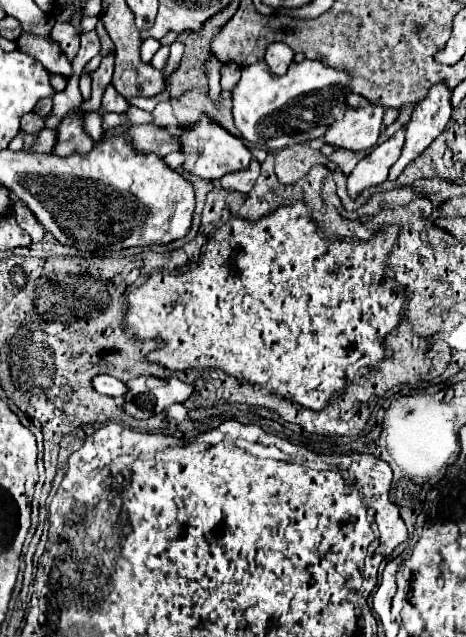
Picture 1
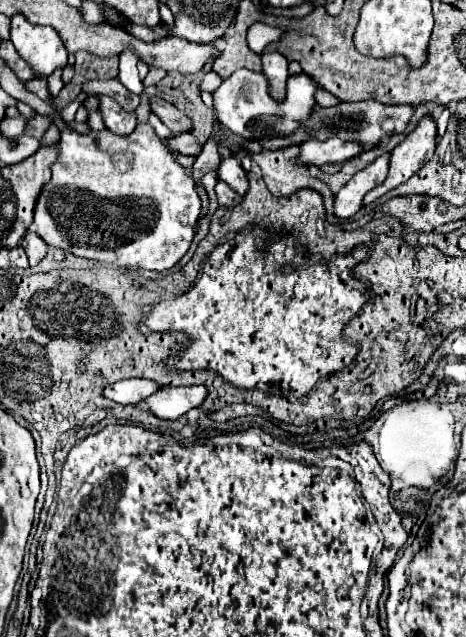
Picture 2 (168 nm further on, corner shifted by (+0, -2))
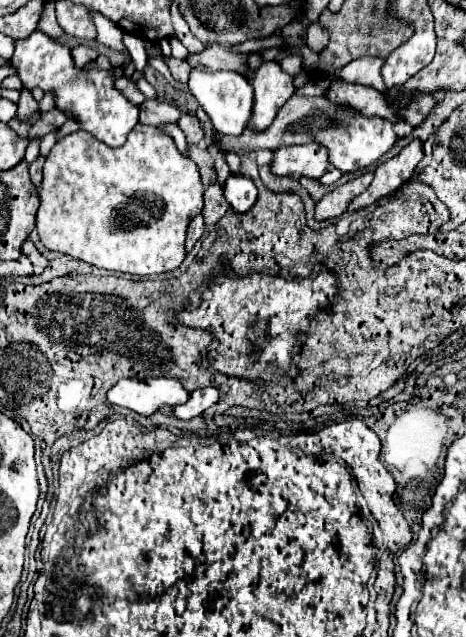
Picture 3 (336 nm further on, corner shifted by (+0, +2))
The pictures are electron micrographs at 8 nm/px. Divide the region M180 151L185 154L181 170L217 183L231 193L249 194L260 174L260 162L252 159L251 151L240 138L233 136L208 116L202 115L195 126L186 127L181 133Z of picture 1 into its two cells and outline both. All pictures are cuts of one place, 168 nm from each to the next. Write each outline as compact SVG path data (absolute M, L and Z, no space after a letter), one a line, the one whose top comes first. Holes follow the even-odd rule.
M202 115L195 126L186 127L181 134L180 151L185 154L181 170L187 170L199 178L218 183L222 176L247 169L253 160L251 151L246 148L240 138L227 132L206 115Z
M252 160L247 169L219 178L217 186L231 193L249 194L260 174L260 162Z

